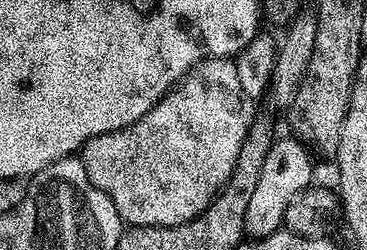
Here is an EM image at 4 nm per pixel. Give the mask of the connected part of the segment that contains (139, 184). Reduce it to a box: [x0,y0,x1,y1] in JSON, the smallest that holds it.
[82,58,254,228]

